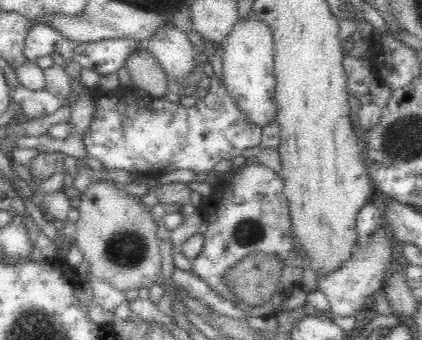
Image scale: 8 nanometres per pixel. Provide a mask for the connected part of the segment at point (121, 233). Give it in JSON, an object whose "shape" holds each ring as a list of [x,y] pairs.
{"shape":[[[92,183],[82,192],[79,220],[76,222],[76,244],[89,264],[89,276],[101,279],[117,290],[149,287],[161,277],[160,240],[150,208],[141,206],[138,198],[127,196],[109,184]]]}

